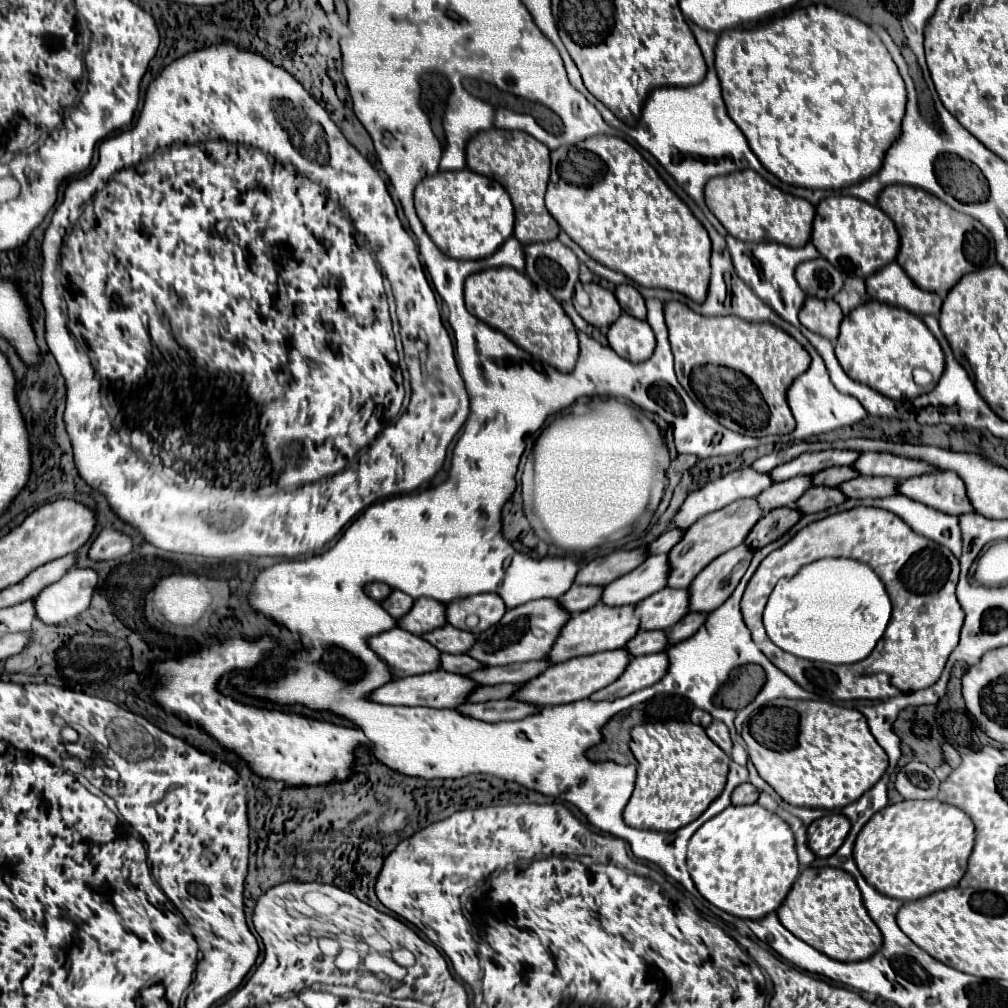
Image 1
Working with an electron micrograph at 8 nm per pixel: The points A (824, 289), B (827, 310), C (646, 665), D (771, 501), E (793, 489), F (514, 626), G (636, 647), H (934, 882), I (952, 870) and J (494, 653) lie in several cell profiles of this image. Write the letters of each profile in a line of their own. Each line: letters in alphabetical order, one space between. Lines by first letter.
A
B
C
D E
F J
G
H I

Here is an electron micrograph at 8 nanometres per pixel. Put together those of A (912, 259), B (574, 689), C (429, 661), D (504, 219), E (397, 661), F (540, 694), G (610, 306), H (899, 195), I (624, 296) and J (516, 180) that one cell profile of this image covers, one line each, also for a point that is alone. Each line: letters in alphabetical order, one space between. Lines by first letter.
A H
B F
C E
D
G
I
J

